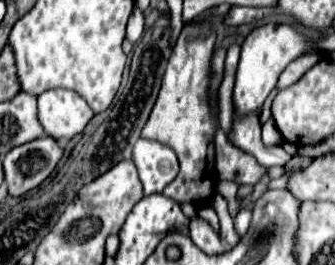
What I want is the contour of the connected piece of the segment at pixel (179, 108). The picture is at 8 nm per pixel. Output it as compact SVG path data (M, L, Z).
M185 25L169 59L165 79L157 97L157 103L145 123L141 137L159 141L173 147L179 159L179 175L165 187L163 195L177 203L195 203L201 207L209 203L217 187L215 171L215 131L217 113L211 105L211 59L213 59L215 33L207 27Z

